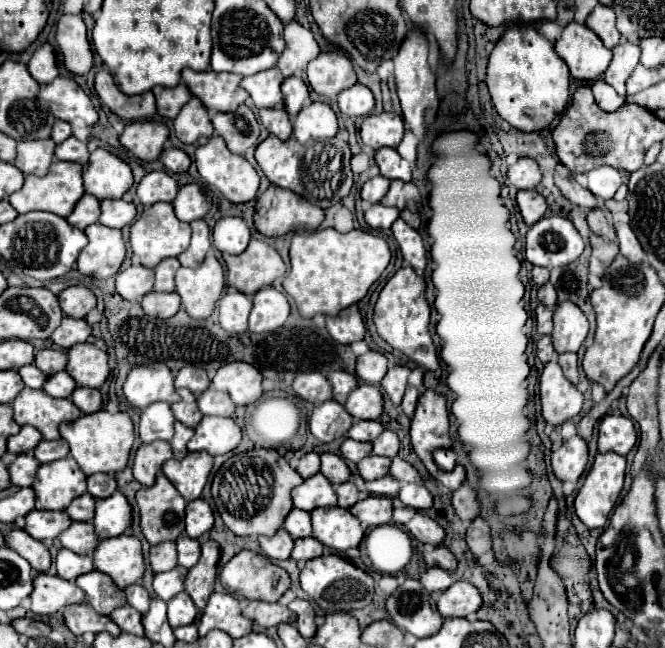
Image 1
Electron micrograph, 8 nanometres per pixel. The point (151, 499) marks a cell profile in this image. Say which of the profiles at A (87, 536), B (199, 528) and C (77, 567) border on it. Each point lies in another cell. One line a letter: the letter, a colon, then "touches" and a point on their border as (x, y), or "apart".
A: apart
B: touches (184, 516)
C: apart

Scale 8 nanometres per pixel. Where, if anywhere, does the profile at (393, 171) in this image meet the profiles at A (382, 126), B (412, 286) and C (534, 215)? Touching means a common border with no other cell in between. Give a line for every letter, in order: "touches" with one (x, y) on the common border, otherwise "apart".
A: touches (387, 147)
B: apart
C: apart

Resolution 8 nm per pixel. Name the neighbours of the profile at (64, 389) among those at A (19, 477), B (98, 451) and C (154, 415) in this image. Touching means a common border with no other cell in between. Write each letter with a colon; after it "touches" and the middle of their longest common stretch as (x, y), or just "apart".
A: apart
B: apart
C: apart

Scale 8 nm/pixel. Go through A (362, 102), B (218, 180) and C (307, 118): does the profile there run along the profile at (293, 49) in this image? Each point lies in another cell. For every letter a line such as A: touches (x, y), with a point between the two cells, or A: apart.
A: apart
B: apart
C: apart

